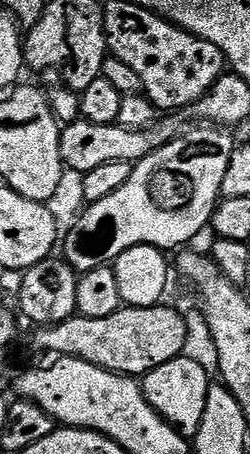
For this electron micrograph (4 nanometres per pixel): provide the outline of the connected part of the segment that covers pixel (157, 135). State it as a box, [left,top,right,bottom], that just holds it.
[59,117,181,173]

